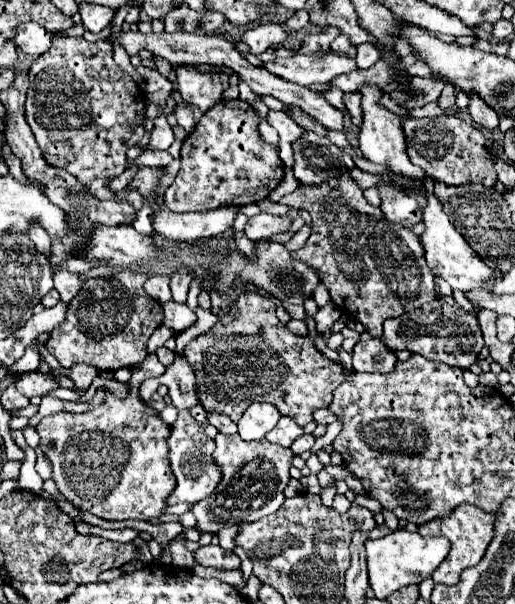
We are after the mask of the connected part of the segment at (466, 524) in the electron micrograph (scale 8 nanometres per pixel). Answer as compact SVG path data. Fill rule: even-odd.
M463 504L463 506L455 508L449 516L445 516L441 520L437 518L437 520L431 520L431 522L419 526L419 534L445 536L451 542L451 552L441 562L441 566L431 574L433 580L441 582L441 584L457 584L463 568L471 568L471 566L479 564L479 560L483 558L483 552L487 550L487 544L491 542L493 522L495 522L493 514L487 514L487 512L483 512L483 510L479 510L479 508L471 506L471 504Z

